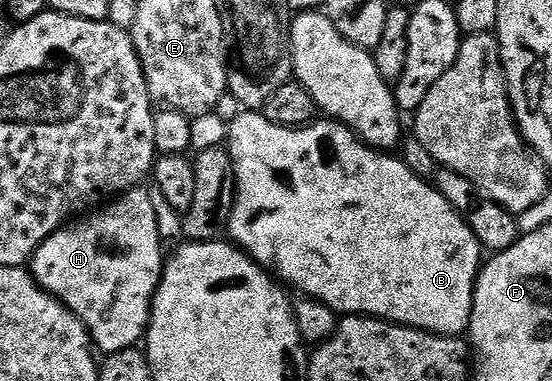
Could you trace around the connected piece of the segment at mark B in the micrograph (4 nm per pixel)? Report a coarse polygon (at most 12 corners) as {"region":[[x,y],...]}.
{"region":[[346,123],[229,124],[230,238],[340,316],[471,326],[485,248]]}

